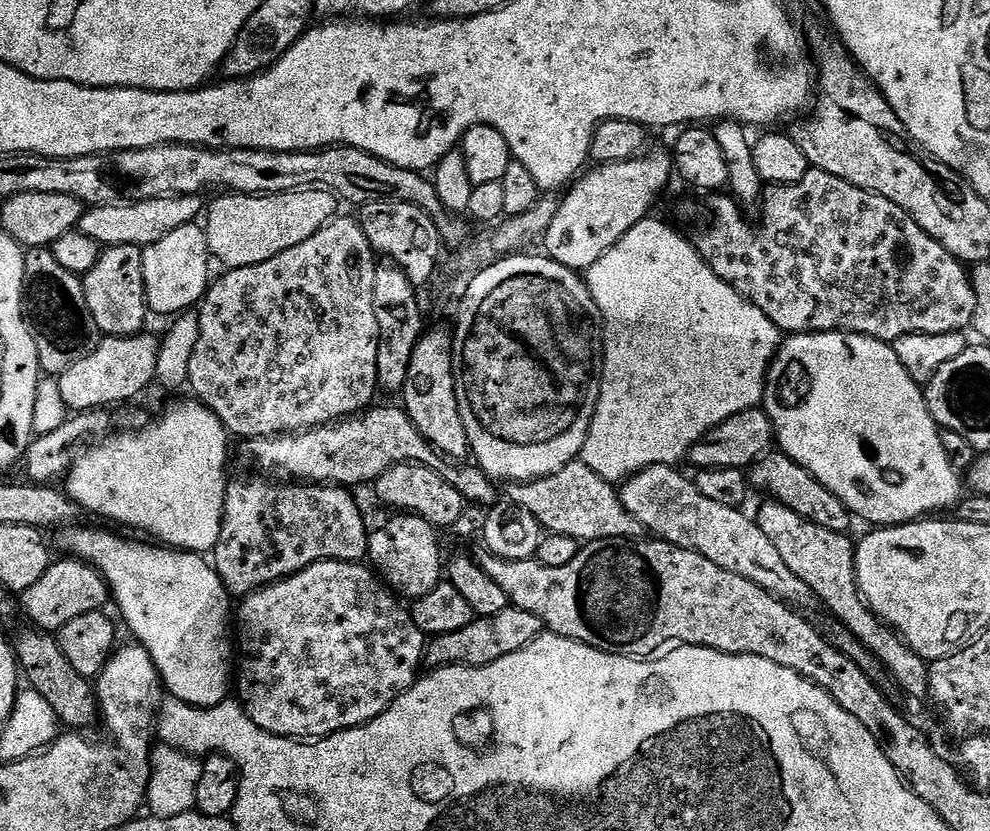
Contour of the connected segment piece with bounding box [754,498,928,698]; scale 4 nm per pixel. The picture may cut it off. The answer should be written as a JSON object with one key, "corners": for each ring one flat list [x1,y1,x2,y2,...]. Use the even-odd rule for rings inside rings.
{"corners":[[771,498,765,499,763,502,765,504,761,506,760,513,755,513,755,522,762,530,762,534,766,534,766,538,770,538,770,543,778,549,778,555,785,560,786,566,790,566,792,573,798,574,798,578,802,578,802,582,806,582,806,586,810,586,813,597,817,601,821,600,832,611,837,625,847,628,849,634,860,641,879,663,881,660,888,667,889,674,896,679,896,684,902,691,909,692,912,696,927,697,928,664,921,656,914,654,908,644,904,643,899,635,865,604,864,598,860,594,860,588,856,584,856,550,853,541,848,541,849,537,843,532,831,532,802,518,802,514,794,514,794,510,782,506,782,502]]}

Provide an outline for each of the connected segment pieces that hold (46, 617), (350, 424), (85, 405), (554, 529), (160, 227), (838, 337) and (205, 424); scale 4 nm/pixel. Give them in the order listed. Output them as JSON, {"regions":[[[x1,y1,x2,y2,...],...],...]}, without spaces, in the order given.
{"regions":[[[75,558,60,559,64,560,57,564,56,561,49,563,46,574,42,574,42,578,38,578,38,582,34,582,34,586,19,597,23,615,28,615,28,620,32,623,29,625,49,634,59,633,66,622,82,614,101,611,105,607,104,603,109,603,110,600,108,584,97,568]],[[369,407,355,416,349,416,334,424,324,424,321,428,309,428,306,432,294,432,275,438,253,439,251,441,252,456,262,471,269,472,269,474,264,473,269,477,279,478,284,482,326,484,329,486,353,486,352,484,368,483,371,485,381,476,385,476,391,468,396,468,400,464,420,464,423,468,429,468,431,472,437,472,447,484,454,486,454,490,458,490,458,494,462,494,462,498,469,505,492,506,497,503,497,485,488,479,488,475,479,466,464,468,468,466,461,466,459,463,441,456,432,443,420,433,418,426,414,426,414,422,403,407,376,407]],[[149,334,138,336,110,336,101,339,100,345,82,362,74,362,70,370,60,377,62,402,66,402,69,413,94,412,107,409,107,404,124,404,140,396,148,387,153,387,158,370,160,344]],[[583,459,573,460,553,476,512,482,507,488,507,499,522,510,530,510,545,533,562,534,581,542,635,540,645,535,644,527,629,514,626,506,622,506,619,491,609,481,594,474]],[[159,196,153,200,133,200,122,204,98,204,89,207,80,219,78,231,86,234,86,238,94,238,104,248,114,246,126,246,132,244,141,250,150,244,157,244,163,240,175,237,176,231,182,226,193,223,197,219,196,215,203,213,206,208,205,201,200,196]],[[797,332,789,335,777,348,776,355,772,357,772,365,768,367,762,407,772,423,774,440,779,451,798,462,798,466,806,469,818,482,822,482,826,490,833,492,847,506,853,517,860,519,861,516,862,519,869,520,872,526,911,524,929,514,943,513,940,512,943,508,955,509,961,503,962,476,950,462,946,449,942,447,942,429,930,414,921,385,916,384,914,378,910,378,910,374,906,374,906,369,902,362,898,362,898,354,891,343,853,332]],[[189,398,170,405,141,432,120,432,111,436,94,445,85,456,77,455,73,459,66,477,68,497,85,513,93,512,104,520,145,532,148,535,145,537,155,538,173,550,211,553,222,534,224,499,230,483,227,468,230,433,224,424,199,400]]]}

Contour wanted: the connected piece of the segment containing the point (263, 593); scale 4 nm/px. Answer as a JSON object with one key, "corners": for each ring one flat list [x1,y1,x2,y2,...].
{"corners":[[323,560,317,564,311,564,309,568,304,568,301,572,295,572,292,576,288,576,285,580,277,580,275,584,270,584,266,588,261,588,259,592,253,592,251,596,245,596,239,601,238,607,234,612,234,636,240,639,240,652,238,648,238,680,240,676,240,696,238,695,239,703,243,704,244,712,252,721,254,726,258,726,262,730,266,730,275,736,287,736,293,740,301,742,312,742,317,738,333,736,335,732,345,732,351,728,360,728,364,724,368,724,374,718,378,718,378,714,382,714,386,709,396,701,399,696,410,690,410,686,414,686,418,677,421,675,422,665,426,660,426,637,422,630,418,630,418,626,412,620,412,613,407,607,389,589,386,587,384,580,371,567,363,568,363,563,347,564,341,560]]}

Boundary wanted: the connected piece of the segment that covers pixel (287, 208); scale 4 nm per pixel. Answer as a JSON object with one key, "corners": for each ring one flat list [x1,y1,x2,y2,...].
{"corners":[[323,190,283,192,277,196,217,196,220,197,206,208,208,251,215,259,217,256,228,270,266,262,274,258,274,254,282,254,282,250,306,242,306,238,322,230,337,215,337,197]]}

